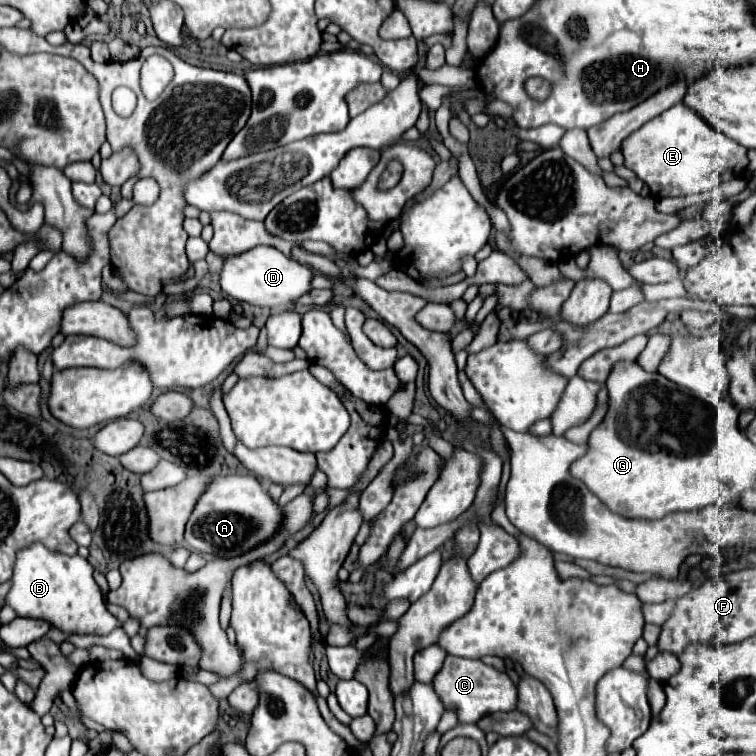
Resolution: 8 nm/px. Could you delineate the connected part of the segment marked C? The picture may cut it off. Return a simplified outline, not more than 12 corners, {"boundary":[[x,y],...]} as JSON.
{"boundary":[[446,655],[432,679],[458,723],[516,709],[506,673]]}

